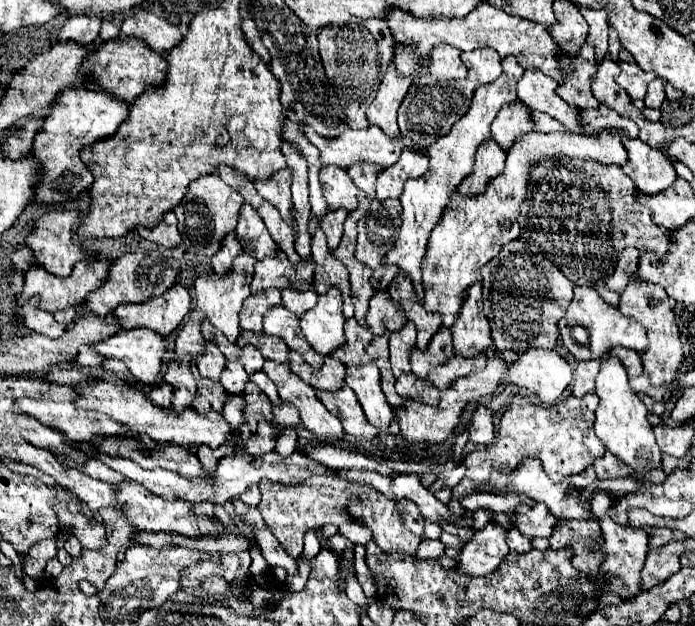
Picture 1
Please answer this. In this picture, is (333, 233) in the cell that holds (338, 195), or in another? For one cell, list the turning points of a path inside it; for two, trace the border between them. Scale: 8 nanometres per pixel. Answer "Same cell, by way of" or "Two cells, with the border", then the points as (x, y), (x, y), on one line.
Two cells, with the border (329, 211), (338, 210), (338, 208), (346, 208), (346, 210), (349, 210), (349, 213)

